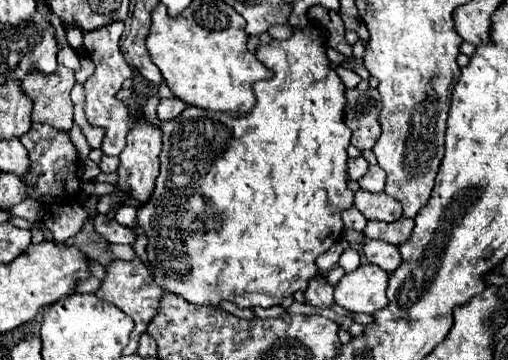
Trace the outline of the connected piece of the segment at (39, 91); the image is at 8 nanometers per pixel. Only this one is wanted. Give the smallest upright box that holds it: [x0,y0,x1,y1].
[22,64,74,130]

